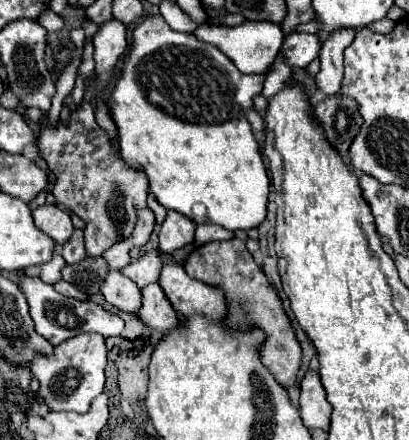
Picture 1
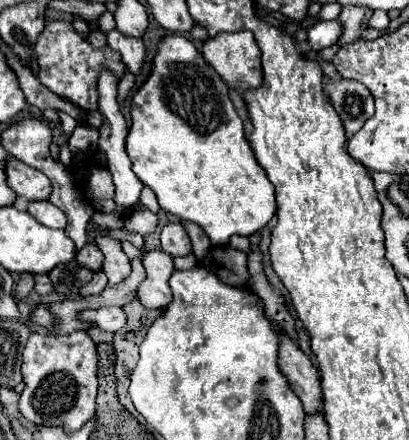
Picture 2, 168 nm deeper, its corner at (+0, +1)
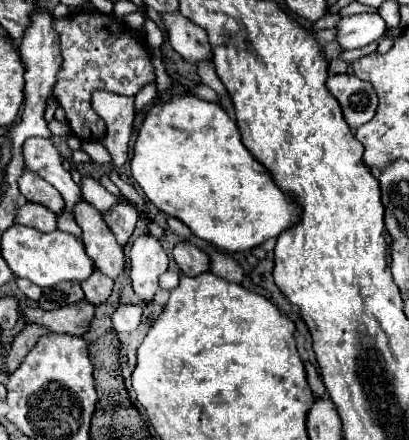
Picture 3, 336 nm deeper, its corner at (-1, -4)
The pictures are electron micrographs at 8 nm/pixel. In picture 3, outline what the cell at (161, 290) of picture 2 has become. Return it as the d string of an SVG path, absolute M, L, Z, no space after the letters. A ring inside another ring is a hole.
M152 234L138 236L130 250L130 266L134 292L144 302L150 302L158 290L158 276L168 270L168 256L160 240Z

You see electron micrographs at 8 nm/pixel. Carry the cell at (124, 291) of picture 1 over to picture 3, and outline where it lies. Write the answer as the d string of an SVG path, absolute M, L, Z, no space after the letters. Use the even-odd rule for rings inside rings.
M80 200L72 212L78 226L82 228L82 242L86 246L86 254L90 254L102 274L118 278L118 274L124 270L126 256L122 246L118 246L114 234L110 234L102 212L86 200Z

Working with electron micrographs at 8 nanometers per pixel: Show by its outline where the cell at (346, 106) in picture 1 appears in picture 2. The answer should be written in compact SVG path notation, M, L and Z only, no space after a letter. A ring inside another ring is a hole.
M329 81L323 85L331 105L343 121L347 137L353 137L373 115L373 97L359 81Z

